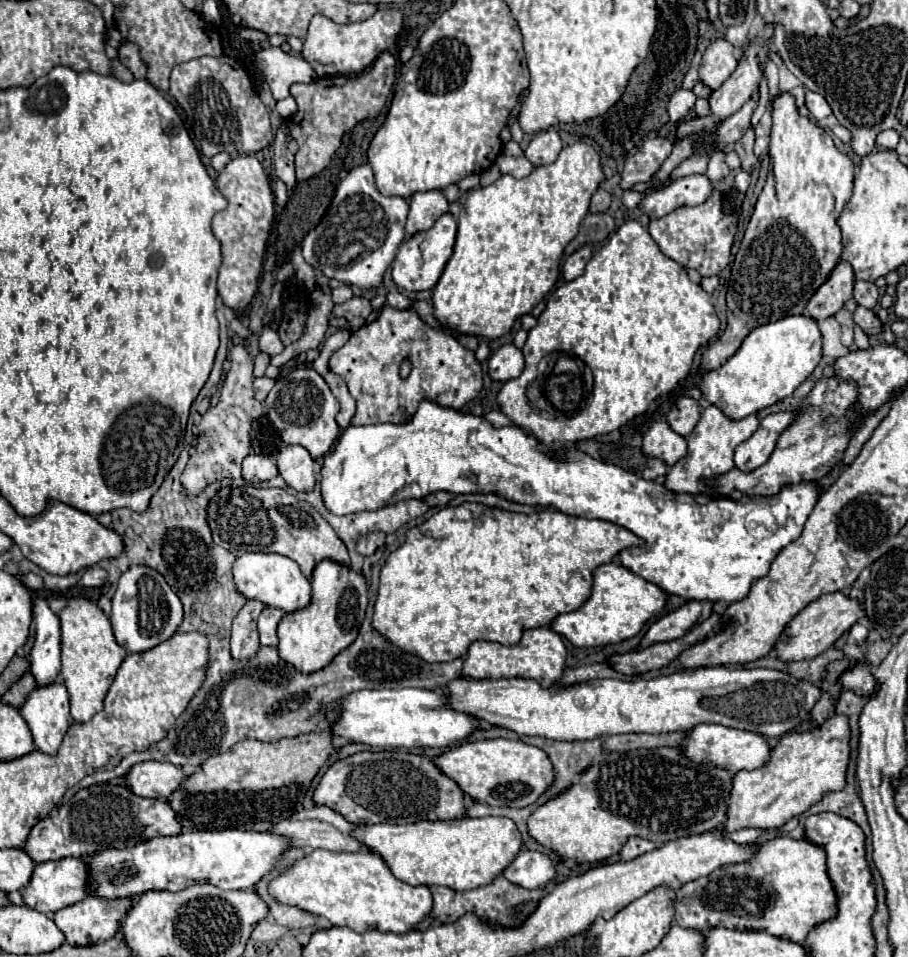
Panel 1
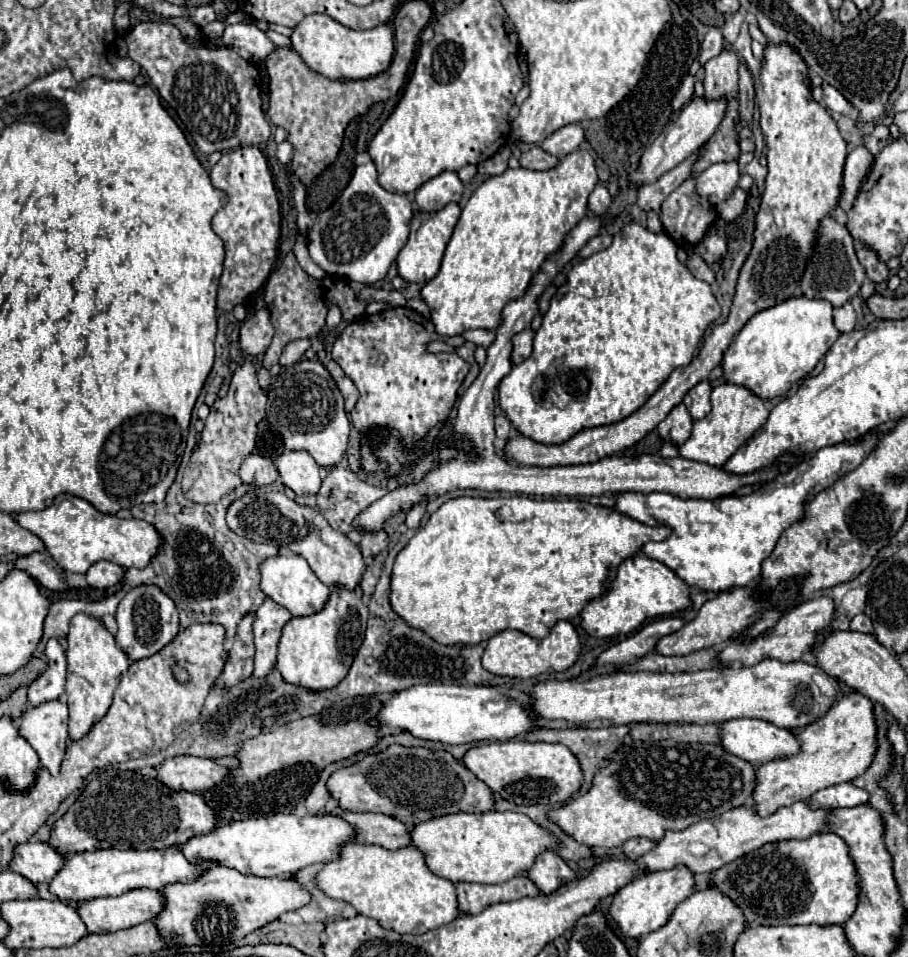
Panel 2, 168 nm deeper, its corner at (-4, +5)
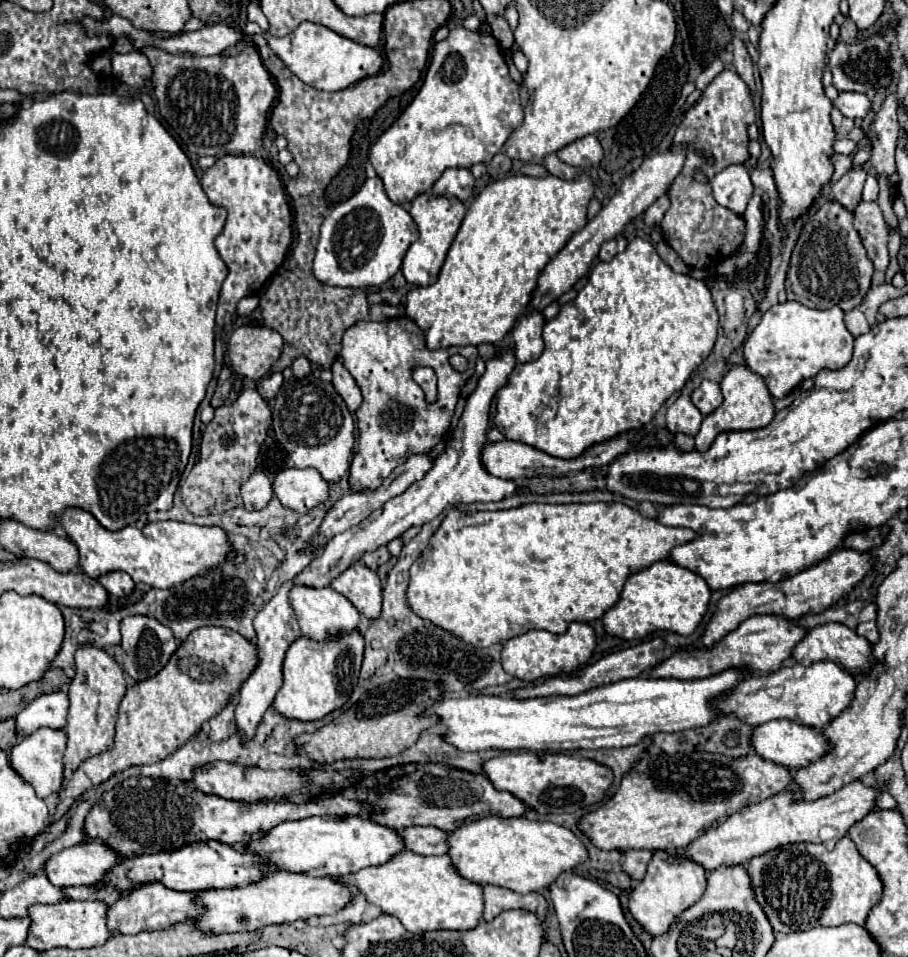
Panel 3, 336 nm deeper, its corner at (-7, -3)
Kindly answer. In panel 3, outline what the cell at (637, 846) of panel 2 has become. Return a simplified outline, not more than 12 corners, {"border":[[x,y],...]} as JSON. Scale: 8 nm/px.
{"border":[[624,851],[622,869],[632,879],[646,875],[652,851]]}

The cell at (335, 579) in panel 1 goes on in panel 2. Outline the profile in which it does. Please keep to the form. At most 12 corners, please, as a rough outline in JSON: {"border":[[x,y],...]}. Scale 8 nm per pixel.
{"border":[[333,589],[323,611],[293,617],[275,665],[315,693],[345,679],[369,611]]}

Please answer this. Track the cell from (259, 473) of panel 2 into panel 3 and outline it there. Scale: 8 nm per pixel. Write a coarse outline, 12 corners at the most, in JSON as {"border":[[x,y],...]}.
{"border":[[254,471],[242,485],[246,509],[262,509],[272,499],[272,481]]}

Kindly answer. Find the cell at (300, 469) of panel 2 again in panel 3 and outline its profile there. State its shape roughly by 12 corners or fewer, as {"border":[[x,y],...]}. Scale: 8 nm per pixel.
{"border":[[284,469],[274,495],[306,513],[328,499],[316,469]]}

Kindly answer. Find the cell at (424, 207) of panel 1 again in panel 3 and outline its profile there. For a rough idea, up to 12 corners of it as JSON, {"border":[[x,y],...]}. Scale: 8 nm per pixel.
{"border":[[446,169],[434,197],[466,201],[474,189],[468,169]]}

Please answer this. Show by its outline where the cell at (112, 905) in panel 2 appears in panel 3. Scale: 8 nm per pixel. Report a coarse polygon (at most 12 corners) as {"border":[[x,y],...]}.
{"border":[[136,887],[106,915],[110,933],[168,929],[202,913],[194,893]]}

